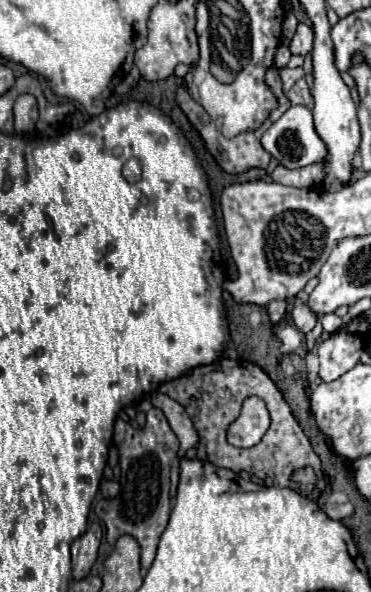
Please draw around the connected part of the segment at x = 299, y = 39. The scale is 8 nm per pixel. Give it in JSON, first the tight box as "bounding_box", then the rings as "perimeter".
{"bounding_box":[291,22,313,54],"perimeter":[[[299,22],[293,42],[291,42],[291,52],[293,54],[307,54],[307,52],[311,52],[311,48],[313,48],[313,30],[311,30],[311,26]]]}

